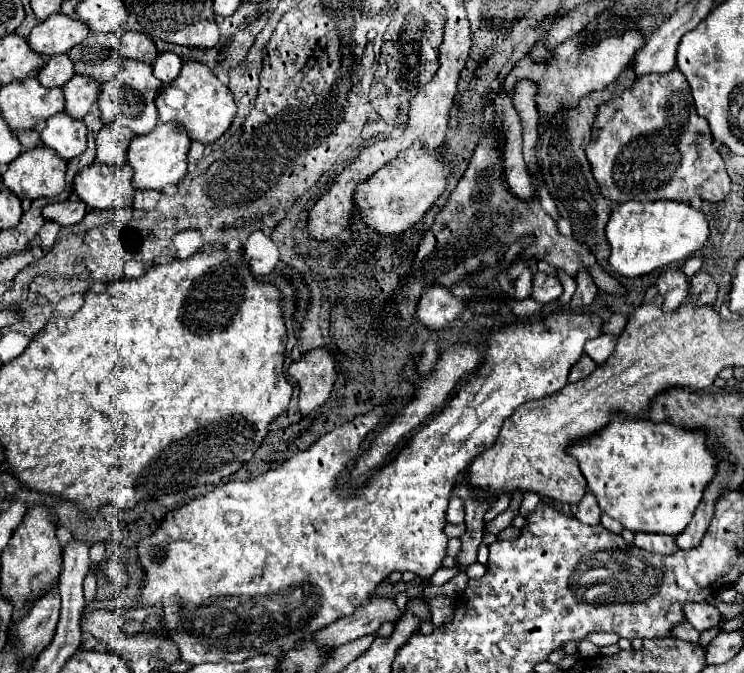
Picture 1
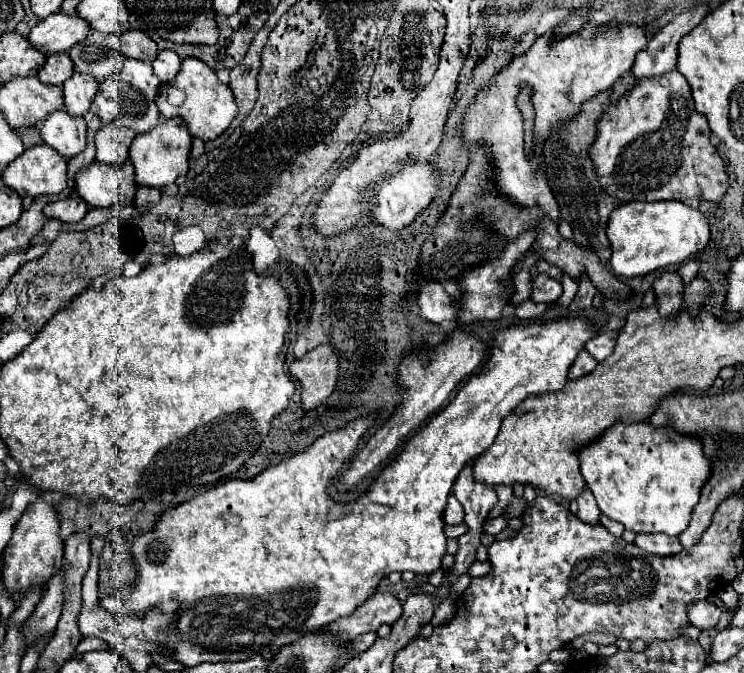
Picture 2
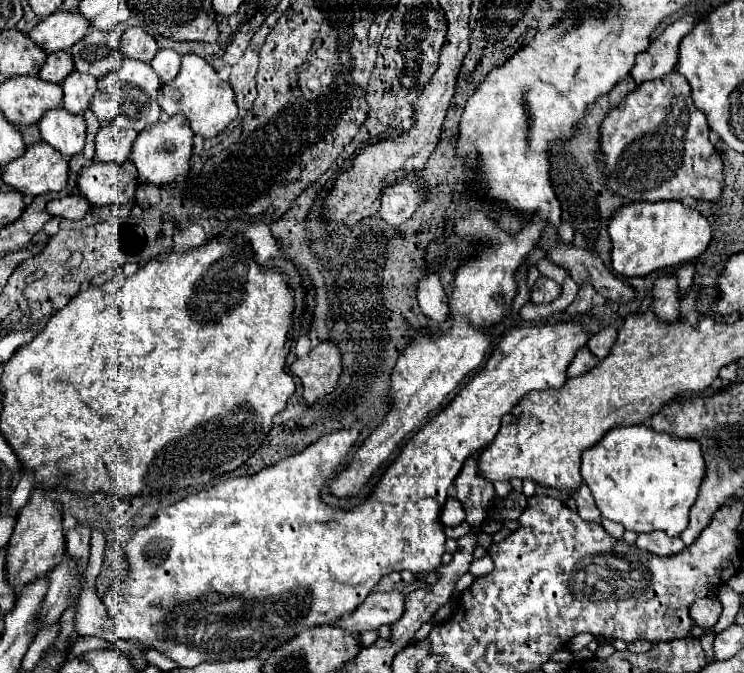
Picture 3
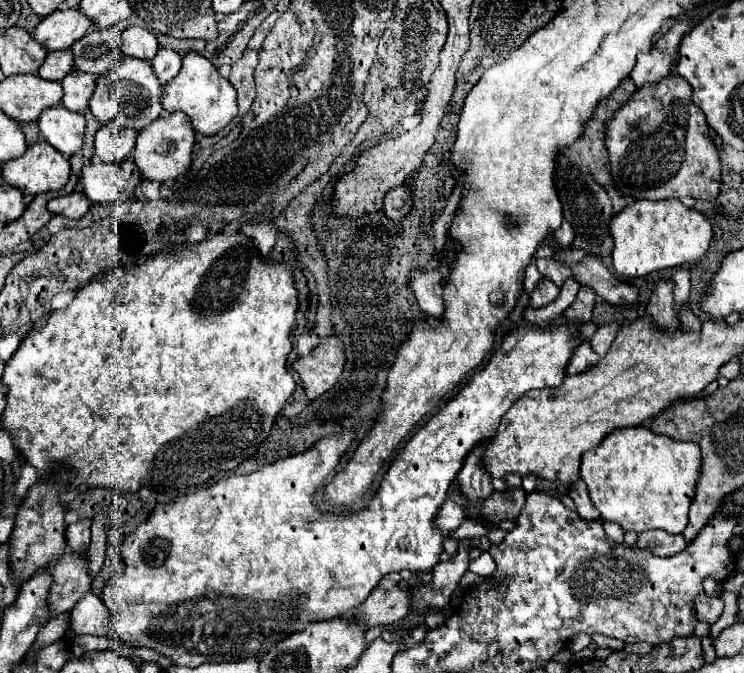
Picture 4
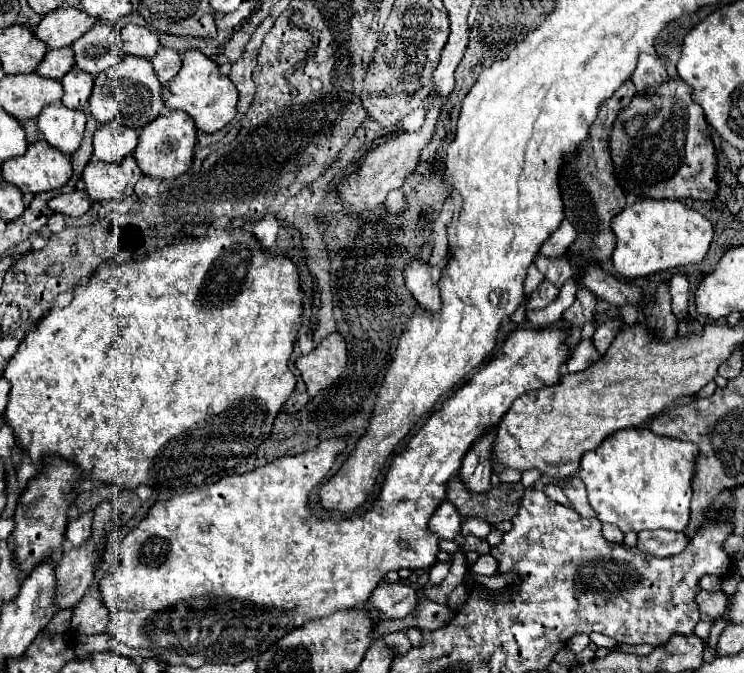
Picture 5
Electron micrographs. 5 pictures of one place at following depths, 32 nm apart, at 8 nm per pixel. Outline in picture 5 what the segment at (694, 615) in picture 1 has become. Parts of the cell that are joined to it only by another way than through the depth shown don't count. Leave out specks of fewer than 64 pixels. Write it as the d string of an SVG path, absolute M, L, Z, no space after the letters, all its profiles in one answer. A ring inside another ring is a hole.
M702 590L696 596L696 604L700 610L700 618L710 618L710 620L718 620L720 614L724 614L726 610L726 594L724 592L706 592Z

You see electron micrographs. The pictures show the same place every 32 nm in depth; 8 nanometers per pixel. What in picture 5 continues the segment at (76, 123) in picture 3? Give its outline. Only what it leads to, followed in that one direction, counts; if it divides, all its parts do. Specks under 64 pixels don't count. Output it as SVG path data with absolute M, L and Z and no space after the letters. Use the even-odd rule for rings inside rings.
M50 104L38 116L38 128L44 140L56 150L70 156L80 148L84 134L86 116L80 110L70 110L66 106Z

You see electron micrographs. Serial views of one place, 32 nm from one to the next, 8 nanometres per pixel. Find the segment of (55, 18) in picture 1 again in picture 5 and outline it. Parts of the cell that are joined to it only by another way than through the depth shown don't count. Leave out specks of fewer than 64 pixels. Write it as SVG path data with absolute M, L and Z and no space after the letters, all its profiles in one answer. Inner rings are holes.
M58 8L42 18L34 30L34 36L48 48L66 48L72 46L84 32L88 32L94 22L96 18L78 8Z

